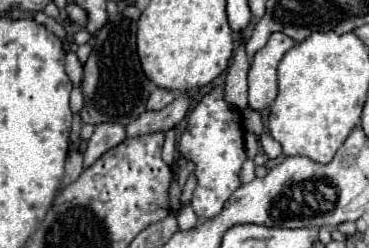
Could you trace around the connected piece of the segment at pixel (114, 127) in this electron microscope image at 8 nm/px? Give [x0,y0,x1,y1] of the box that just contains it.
[84,122,126,168]

